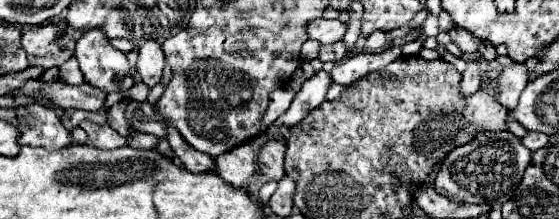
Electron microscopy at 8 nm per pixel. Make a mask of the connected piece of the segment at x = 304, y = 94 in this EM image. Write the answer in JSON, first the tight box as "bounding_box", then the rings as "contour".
{"bounding_box":[274,71,332,129],"contour":[[[318,71],[312,79],[308,79],[302,85],[302,89],[296,93],[292,105],[288,107],[288,111],[274,125],[276,127],[288,127],[288,129],[298,125],[312,109],[316,109],[320,103],[324,103],[330,83],[332,83],[330,75],[326,71]]]}

